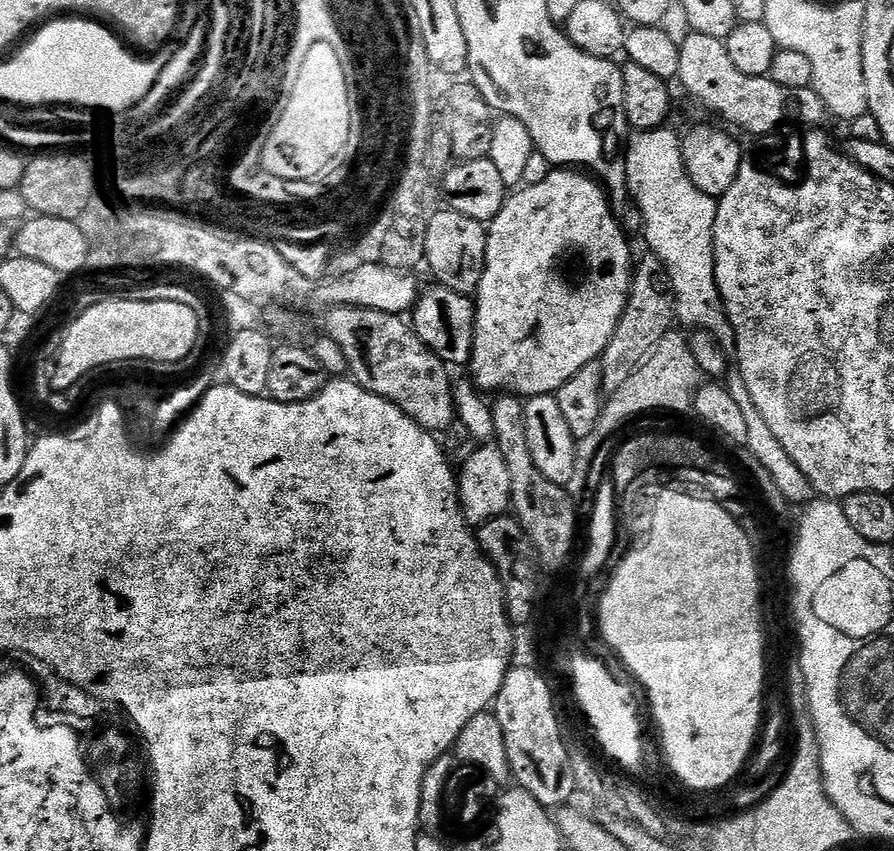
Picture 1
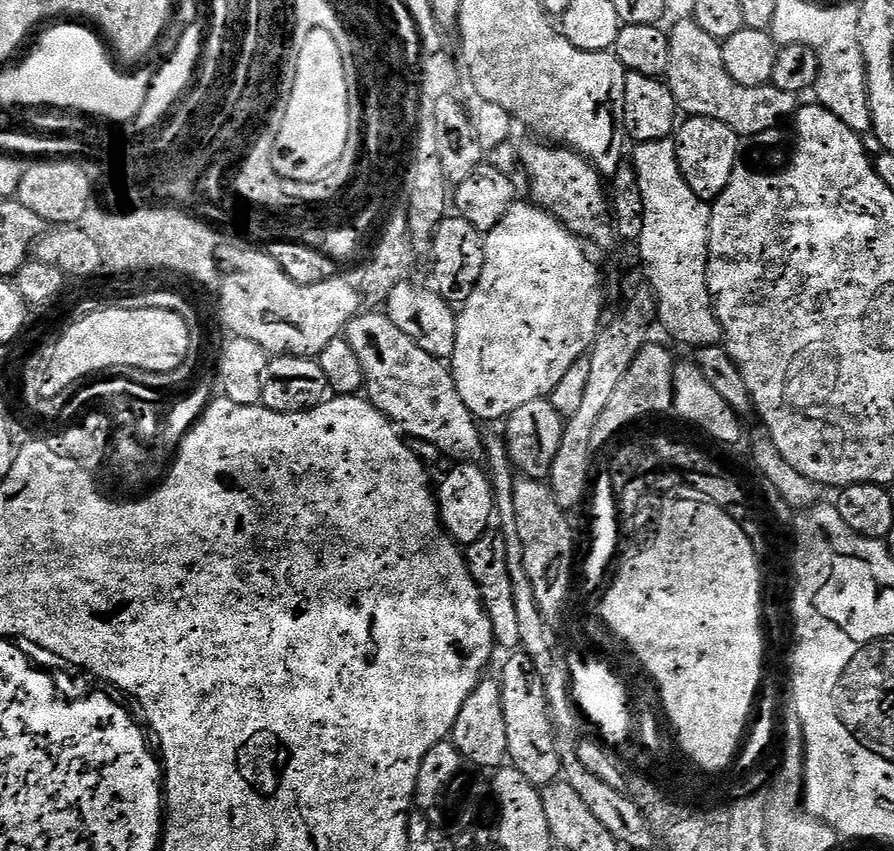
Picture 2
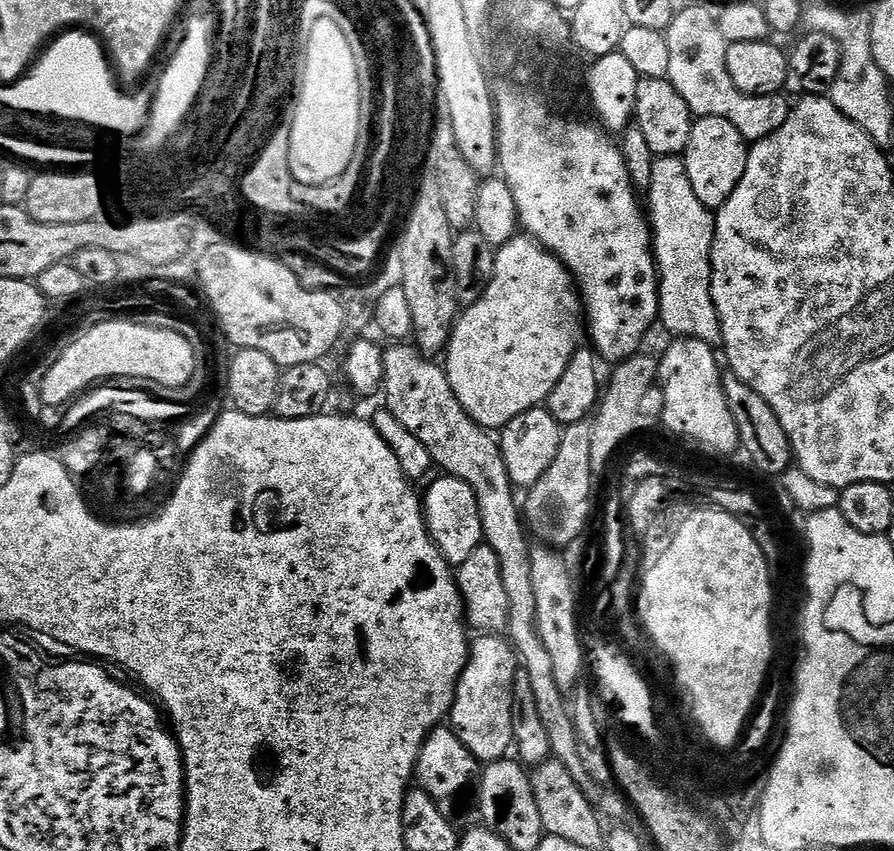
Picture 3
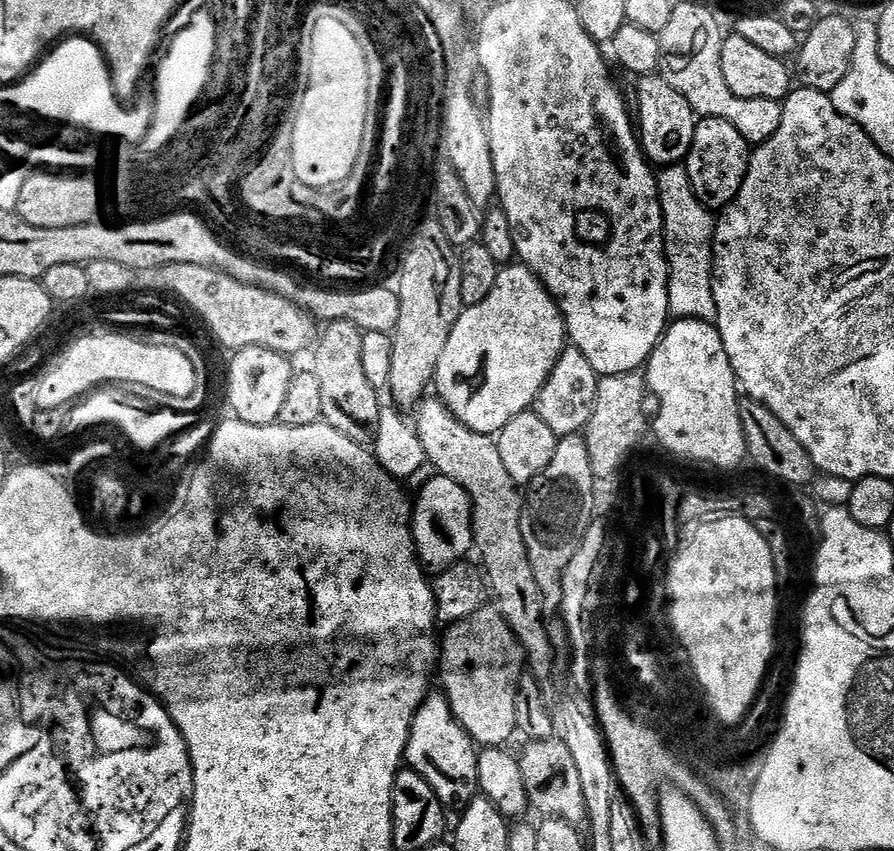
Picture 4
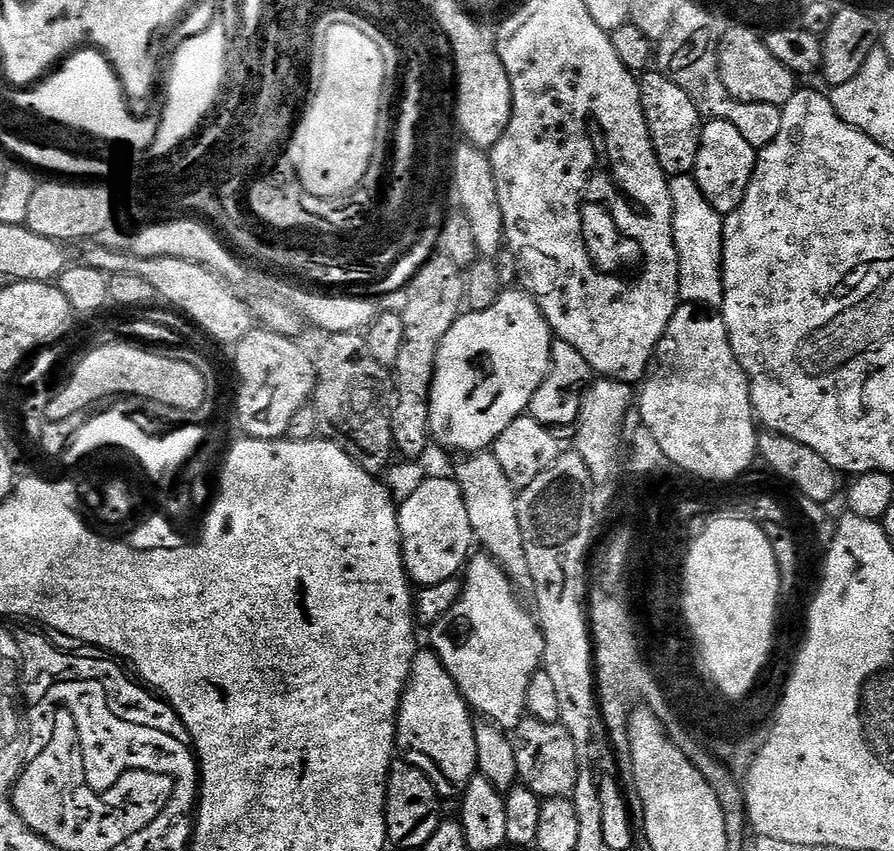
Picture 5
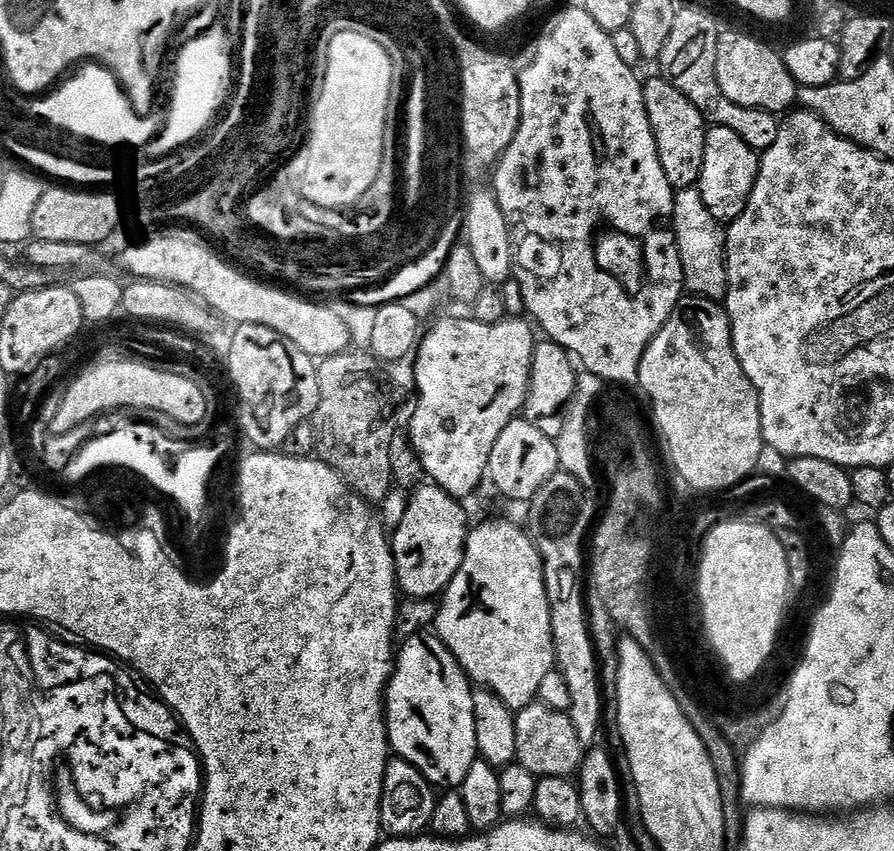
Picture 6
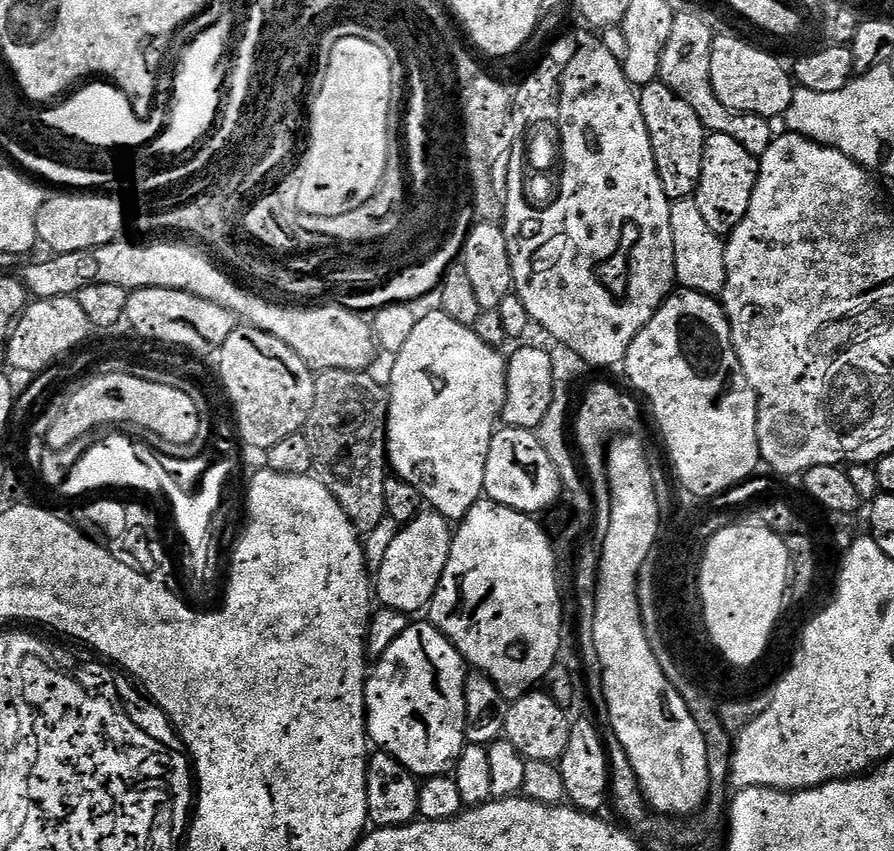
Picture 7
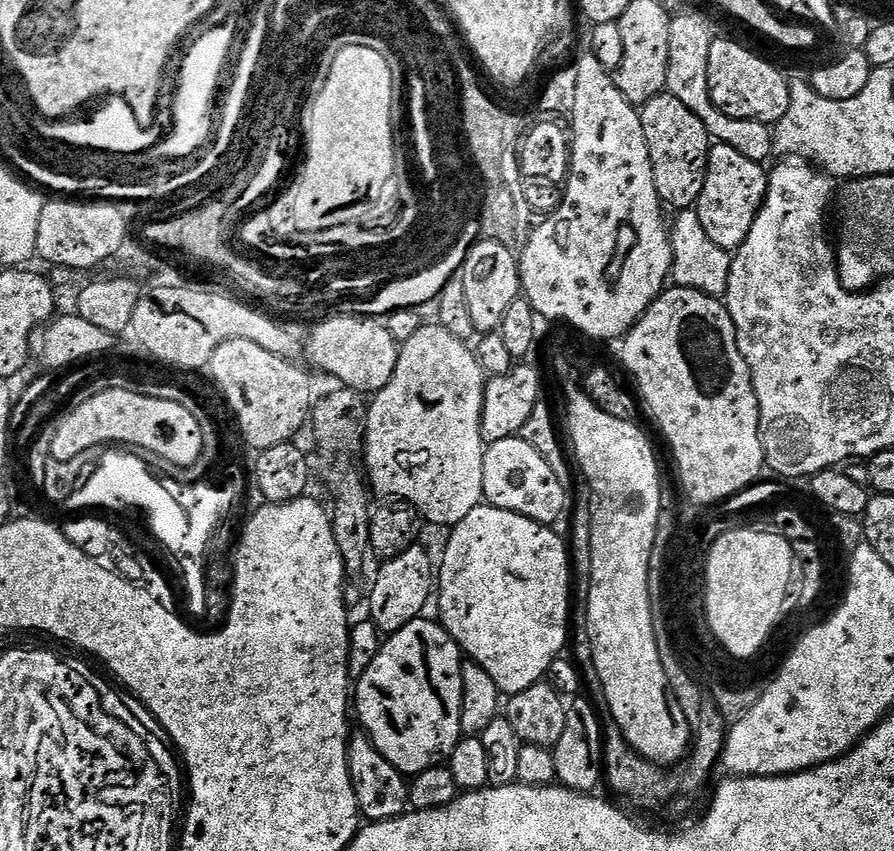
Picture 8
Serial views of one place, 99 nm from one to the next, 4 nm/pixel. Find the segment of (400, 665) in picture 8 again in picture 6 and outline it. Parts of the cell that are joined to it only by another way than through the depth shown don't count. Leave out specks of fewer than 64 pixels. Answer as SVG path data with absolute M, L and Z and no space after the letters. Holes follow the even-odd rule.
M410 636L401 644L386 689L391 751L410 762L437 789L458 790L478 759L470 681L439 636Z

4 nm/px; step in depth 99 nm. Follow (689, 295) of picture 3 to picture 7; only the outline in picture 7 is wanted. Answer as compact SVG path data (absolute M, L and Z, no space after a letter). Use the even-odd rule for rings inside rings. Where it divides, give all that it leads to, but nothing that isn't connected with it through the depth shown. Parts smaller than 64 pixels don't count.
M695 199L672 201L670 210L670 259L674 269L674 280L681 289L701 292L703 296L719 297L726 286L725 241L702 219Z

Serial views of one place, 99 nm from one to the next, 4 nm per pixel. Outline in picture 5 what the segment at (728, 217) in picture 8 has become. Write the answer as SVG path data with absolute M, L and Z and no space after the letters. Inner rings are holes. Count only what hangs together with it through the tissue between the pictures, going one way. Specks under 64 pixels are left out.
M708 120L700 129L700 149L694 175L696 184L702 190L706 202L714 206L714 210L727 218L742 202L746 190L752 181L756 169L758 150L742 138L742 134L730 126L730 122Z

